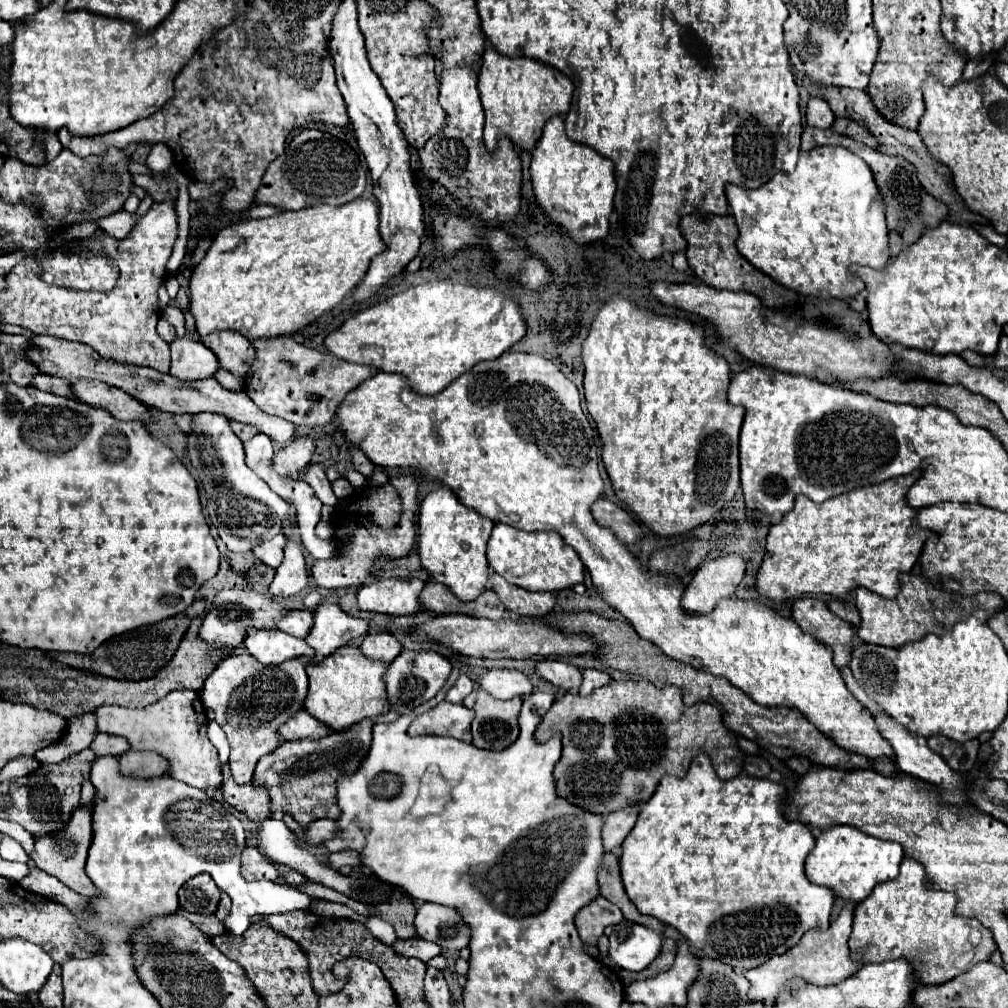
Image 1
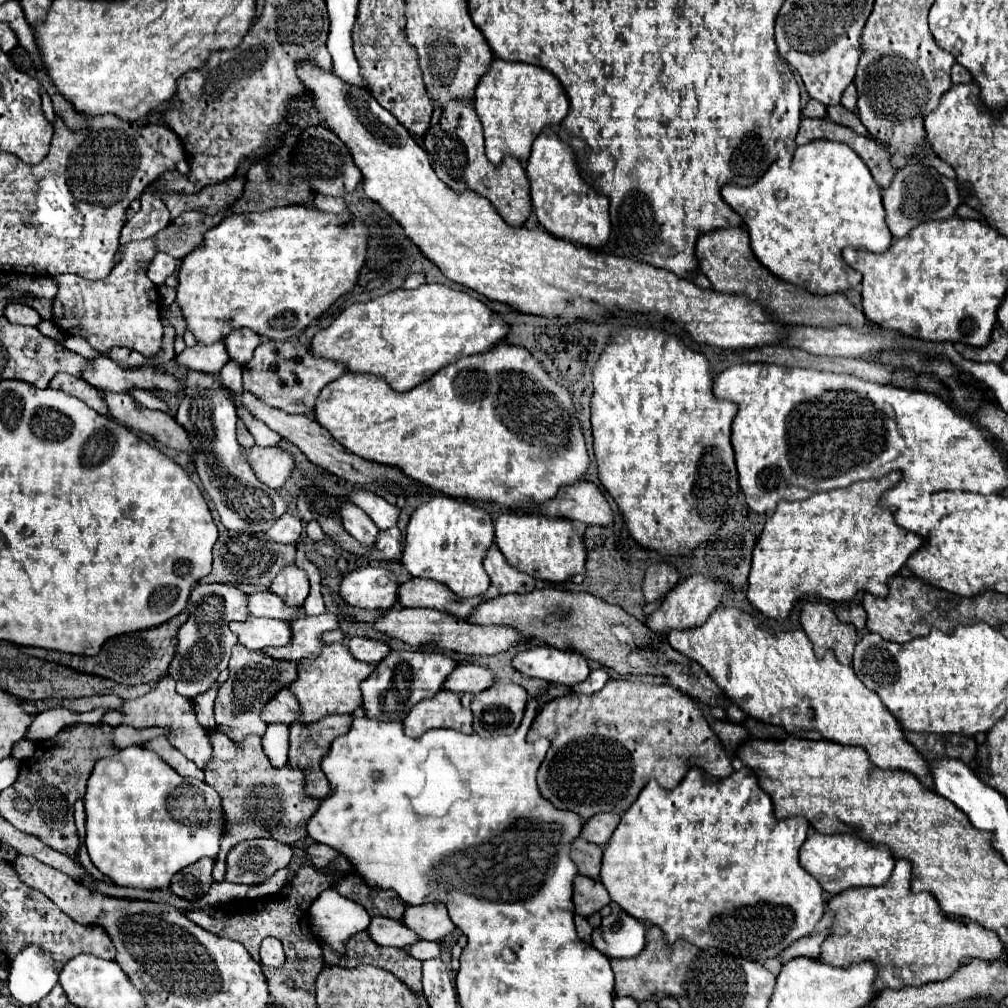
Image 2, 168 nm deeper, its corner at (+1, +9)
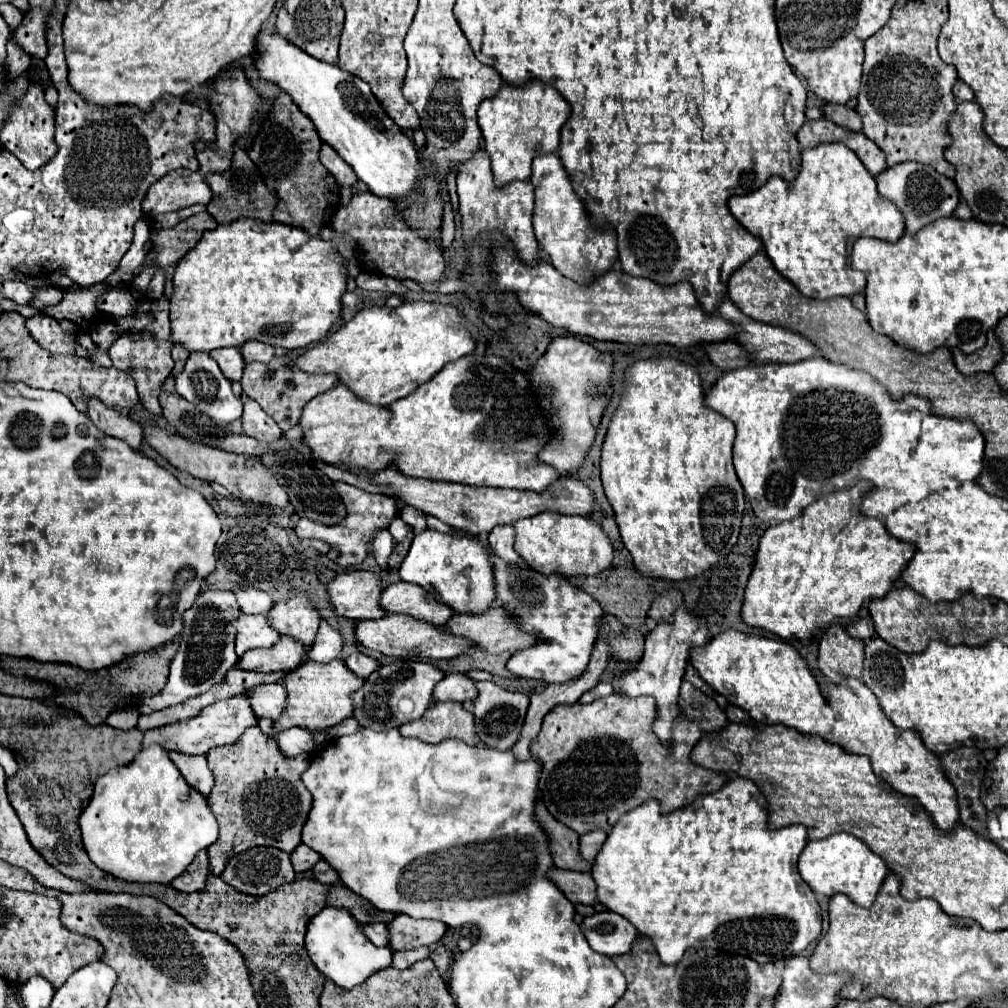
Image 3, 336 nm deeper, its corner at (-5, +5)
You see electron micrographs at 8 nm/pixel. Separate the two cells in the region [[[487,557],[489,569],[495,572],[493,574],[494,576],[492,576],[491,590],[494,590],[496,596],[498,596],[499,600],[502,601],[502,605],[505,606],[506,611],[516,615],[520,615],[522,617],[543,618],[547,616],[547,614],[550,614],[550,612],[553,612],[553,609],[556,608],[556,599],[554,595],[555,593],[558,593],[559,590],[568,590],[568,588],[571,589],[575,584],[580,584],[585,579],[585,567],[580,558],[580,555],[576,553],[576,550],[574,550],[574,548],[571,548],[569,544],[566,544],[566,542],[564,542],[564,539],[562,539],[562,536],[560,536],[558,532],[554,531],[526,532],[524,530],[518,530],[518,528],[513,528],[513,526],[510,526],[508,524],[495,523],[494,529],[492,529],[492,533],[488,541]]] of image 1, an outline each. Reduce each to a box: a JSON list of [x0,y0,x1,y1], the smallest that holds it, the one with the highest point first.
[[487,523,585,593],[492,573,556,618]]

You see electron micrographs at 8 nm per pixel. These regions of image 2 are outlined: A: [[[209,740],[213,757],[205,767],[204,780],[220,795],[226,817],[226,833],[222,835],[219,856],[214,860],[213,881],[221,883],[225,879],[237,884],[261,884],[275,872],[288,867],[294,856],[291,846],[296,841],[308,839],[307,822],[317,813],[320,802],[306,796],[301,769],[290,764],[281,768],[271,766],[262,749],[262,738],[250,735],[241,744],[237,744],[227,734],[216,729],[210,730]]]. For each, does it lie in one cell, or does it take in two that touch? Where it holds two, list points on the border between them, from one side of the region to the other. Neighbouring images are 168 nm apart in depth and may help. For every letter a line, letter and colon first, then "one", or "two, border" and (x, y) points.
A: two, border (290, 846), (270, 837), (247, 838), (236, 844), (226, 854), (225, 878)

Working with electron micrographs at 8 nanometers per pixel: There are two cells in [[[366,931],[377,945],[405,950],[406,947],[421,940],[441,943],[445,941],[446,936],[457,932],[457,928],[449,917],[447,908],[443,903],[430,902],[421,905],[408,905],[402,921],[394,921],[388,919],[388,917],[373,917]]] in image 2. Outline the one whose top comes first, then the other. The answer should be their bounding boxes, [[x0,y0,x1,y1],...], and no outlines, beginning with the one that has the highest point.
[[402,902,457,941],[366,917,421,950]]

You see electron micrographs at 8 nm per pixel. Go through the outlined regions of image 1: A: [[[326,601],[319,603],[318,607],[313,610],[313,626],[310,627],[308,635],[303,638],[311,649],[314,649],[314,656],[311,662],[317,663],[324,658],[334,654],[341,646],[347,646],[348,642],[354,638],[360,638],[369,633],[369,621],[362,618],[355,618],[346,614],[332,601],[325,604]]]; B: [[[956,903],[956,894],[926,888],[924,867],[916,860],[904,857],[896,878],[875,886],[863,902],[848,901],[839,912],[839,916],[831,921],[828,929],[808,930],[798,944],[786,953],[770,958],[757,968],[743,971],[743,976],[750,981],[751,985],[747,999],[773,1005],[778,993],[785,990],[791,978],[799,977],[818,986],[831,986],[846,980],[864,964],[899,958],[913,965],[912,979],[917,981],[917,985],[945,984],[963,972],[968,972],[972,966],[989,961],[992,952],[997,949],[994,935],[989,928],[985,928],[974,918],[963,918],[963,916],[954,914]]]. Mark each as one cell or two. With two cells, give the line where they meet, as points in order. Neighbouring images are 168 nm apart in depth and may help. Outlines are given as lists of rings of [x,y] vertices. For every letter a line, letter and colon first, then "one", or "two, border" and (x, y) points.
A: one
B: two, border (856, 903), (853, 907), (848, 951), (855, 961), (863, 964)

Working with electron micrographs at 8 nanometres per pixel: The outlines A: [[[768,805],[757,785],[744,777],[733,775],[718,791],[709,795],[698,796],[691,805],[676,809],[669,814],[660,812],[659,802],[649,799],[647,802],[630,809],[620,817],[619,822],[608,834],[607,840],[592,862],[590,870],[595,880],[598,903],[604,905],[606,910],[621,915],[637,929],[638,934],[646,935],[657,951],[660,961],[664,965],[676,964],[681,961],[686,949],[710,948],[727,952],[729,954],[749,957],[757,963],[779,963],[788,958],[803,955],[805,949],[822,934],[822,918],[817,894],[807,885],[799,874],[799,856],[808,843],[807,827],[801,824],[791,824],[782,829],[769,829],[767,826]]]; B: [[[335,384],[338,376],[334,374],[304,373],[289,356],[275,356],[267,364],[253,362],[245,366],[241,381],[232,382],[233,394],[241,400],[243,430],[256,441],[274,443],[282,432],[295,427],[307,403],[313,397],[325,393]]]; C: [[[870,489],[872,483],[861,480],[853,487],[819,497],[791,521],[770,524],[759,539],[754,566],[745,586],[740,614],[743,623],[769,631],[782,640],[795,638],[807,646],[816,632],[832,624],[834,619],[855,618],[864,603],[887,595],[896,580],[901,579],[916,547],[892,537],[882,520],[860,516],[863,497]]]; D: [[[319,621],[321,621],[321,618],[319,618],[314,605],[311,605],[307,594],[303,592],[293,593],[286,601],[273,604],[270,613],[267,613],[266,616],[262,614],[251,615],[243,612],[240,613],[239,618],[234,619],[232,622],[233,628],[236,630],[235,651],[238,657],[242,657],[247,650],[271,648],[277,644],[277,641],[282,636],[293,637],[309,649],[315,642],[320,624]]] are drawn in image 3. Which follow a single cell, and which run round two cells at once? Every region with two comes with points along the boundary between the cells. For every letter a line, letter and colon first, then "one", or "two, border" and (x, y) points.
A: one
B: two, border (240, 382), (242, 390), (272, 418), (282, 431)
C: one
D: two, border (266, 615), (269, 624), (281, 636)

